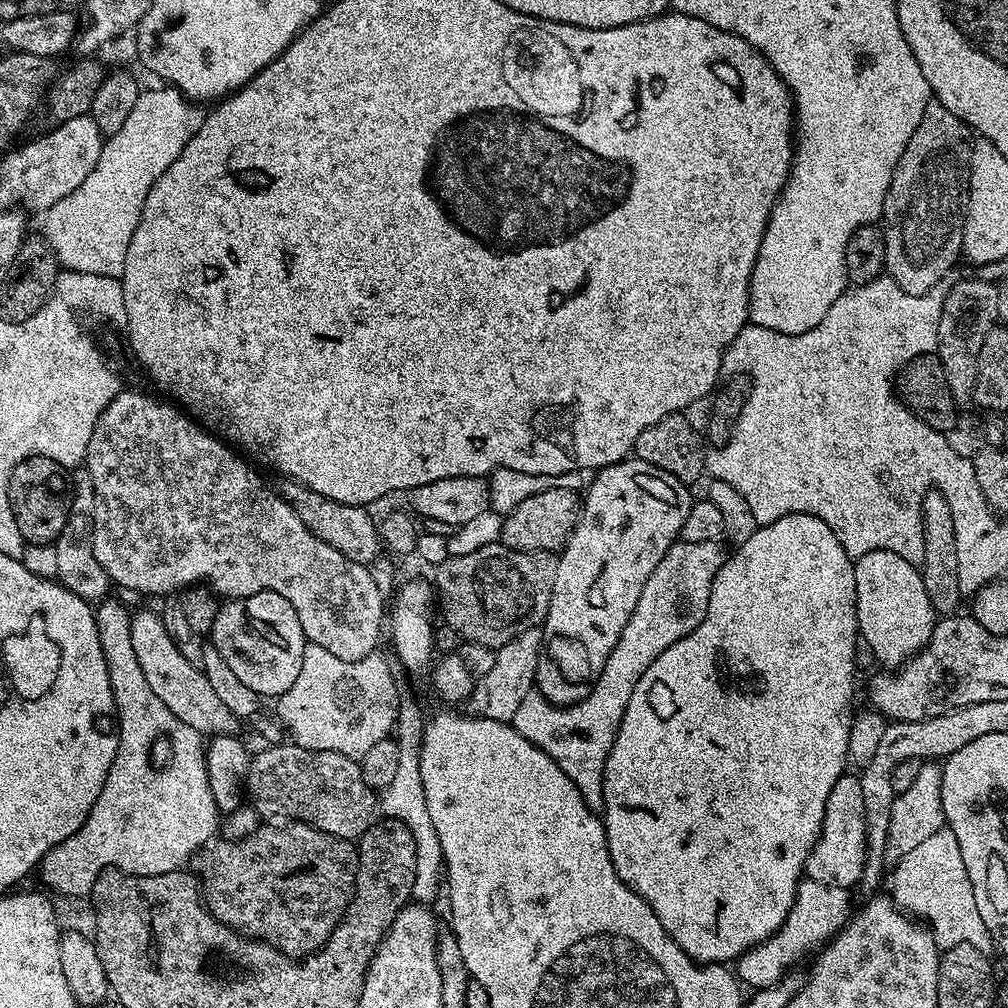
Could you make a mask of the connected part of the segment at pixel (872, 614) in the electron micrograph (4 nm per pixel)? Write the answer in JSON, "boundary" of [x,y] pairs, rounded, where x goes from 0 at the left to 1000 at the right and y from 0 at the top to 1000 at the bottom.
{"boundary":[[[867,546],[863,550],[848,553],[847,573],[849,574],[849,622],[851,627],[858,630],[864,638],[870,656],[878,664],[888,664],[921,638],[931,614],[930,607],[916,581],[914,564],[899,558],[899,554],[895,554],[883,546]]]}

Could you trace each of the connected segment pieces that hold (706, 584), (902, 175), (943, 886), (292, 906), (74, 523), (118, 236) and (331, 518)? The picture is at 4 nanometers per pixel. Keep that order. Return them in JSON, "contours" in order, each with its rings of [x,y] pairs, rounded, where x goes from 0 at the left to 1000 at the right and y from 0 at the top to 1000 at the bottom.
{"contours":[[[[672,535],[665,546],[661,546],[657,558],[649,562],[649,569],[641,573],[633,601],[629,601],[629,609],[625,609],[609,645],[605,645],[595,672],[572,698],[548,698],[535,685],[529,685],[518,692],[514,704],[510,704],[508,721],[562,764],[586,806],[598,807],[601,752],[609,740],[617,708],[621,708],[621,700],[625,697],[625,688],[629,688],[629,681],[633,681],[633,673],[645,665],[649,653],[681,633],[681,629],[700,613],[708,573],[720,555],[716,541],[708,536],[681,538]]],[[[922,101],[915,113],[915,121],[911,121],[911,129],[907,129],[907,137],[903,137],[903,141],[899,145],[899,149],[895,153],[895,157],[885,174],[885,180],[877,197],[879,209],[875,215],[875,229],[877,231],[877,239],[879,239],[879,260],[877,264],[880,273],[884,274],[887,280],[891,280],[891,284],[895,288],[899,288],[908,294],[915,294],[919,290],[926,289],[932,283],[929,281],[947,264],[948,257],[953,257],[956,248],[954,232],[956,231],[956,212],[958,209],[958,195],[960,193],[960,170],[962,169],[965,142],[966,132],[959,123],[954,122],[946,113],[942,113],[942,109],[938,109],[938,105],[935,105],[931,101]]],[[[939,819],[932,821],[927,827],[923,827],[923,831],[918,831],[909,842],[903,843],[903,847],[896,849],[894,853],[888,854],[886,863],[883,865],[883,873],[885,869],[885,885],[883,884],[883,891],[888,897],[893,898],[894,902],[900,903],[906,910],[912,911],[914,914],[919,915],[920,920],[923,922],[925,930],[928,931],[929,937],[933,941],[939,942],[950,938],[951,937],[966,937],[969,938],[975,938],[981,932],[978,919],[974,915],[974,907],[970,907],[970,899],[966,895],[966,879],[962,879],[962,871],[958,867],[958,855],[954,855],[954,843],[950,843],[950,831],[946,831],[944,824]]],[[[282,815],[277,819],[262,820],[266,821],[258,821],[255,825],[240,830],[239,833],[222,833],[219,837],[211,836],[197,846],[196,852],[193,854],[193,857],[195,856],[193,864],[196,866],[196,872],[200,878],[200,896],[218,916],[225,917],[239,930],[260,933],[263,937],[271,937],[277,944],[291,950],[308,948],[324,935],[327,927],[333,922],[337,912],[340,911],[342,903],[345,902],[345,897],[349,894],[349,888],[353,882],[353,860],[357,854],[354,838],[348,833],[340,833],[334,829],[323,827],[319,823],[311,821],[309,817]]],[[[79,466],[73,472],[73,487],[67,501],[67,517],[62,530],[54,538],[57,548],[57,567],[55,574],[67,583],[77,593],[88,597],[98,597],[108,590],[109,576],[105,565],[97,554],[93,554],[91,545],[91,511],[93,510],[93,482],[86,466]]],[[[155,85],[140,90],[137,101],[133,101],[133,109],[125,113],[125,121],[104,138],[101,153],[97,157],[97,165],[89,169],[89,174],[73,192],[65,192],[62,200],[54,200],[42,214],[44,227],[42,233],[56,254],[57,263],[61,267],[81,272],[101,272],[114,274],[123,272],[125,248],[129,244],[129,236],[133,236],[133,228],[141,216],[141,208],[153,181],[165,173],[169,161],[181,153],[181,149],[194,135],[203,112],[197,111],[193,102],[188,101],[180,91],[170,85]]],[[[282,474],[277,478],[279,479],[276,480],[278,491],[290,503],[292,510],[300,514],[300,522],[304,522],[308,530],[319,534],[323,542],[331,542],[331,546],[343,550],[347,558],[355,558],[362,562],[368,561],[378,551],[377,526],[374,517],[372,515],[369,517],[369,512],[365,509],[368,507],[364,503],[331,498],[331,494],[323,494],[323,490],[315,490],[315,486],[308,486],[308,482],[299,480],[297,476]]]]}

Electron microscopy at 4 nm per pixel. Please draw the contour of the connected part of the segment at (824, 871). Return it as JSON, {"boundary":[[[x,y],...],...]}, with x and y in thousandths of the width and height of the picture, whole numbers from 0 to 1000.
{"boundary":[[[838,768],[827,776],[823,784],[823,792],[819,792],[819,804],[813,830],[798,856],[801,872],[819,875],[823,879],[846,879],[857,869],[857,859],[861,855],[861,801],[857,799],[857,785],[853,779],[852,769]]]}

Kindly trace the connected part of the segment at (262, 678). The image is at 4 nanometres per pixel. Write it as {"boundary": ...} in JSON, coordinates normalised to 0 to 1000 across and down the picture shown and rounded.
{"boundary":[[[257,587],[219,598],[211,613],[208,637],[232,670],[260,692],[277,692],[292,681],[296,665],[300,665],[304,638],[300,617],[296,617],[292,601],[280,589]]]}

